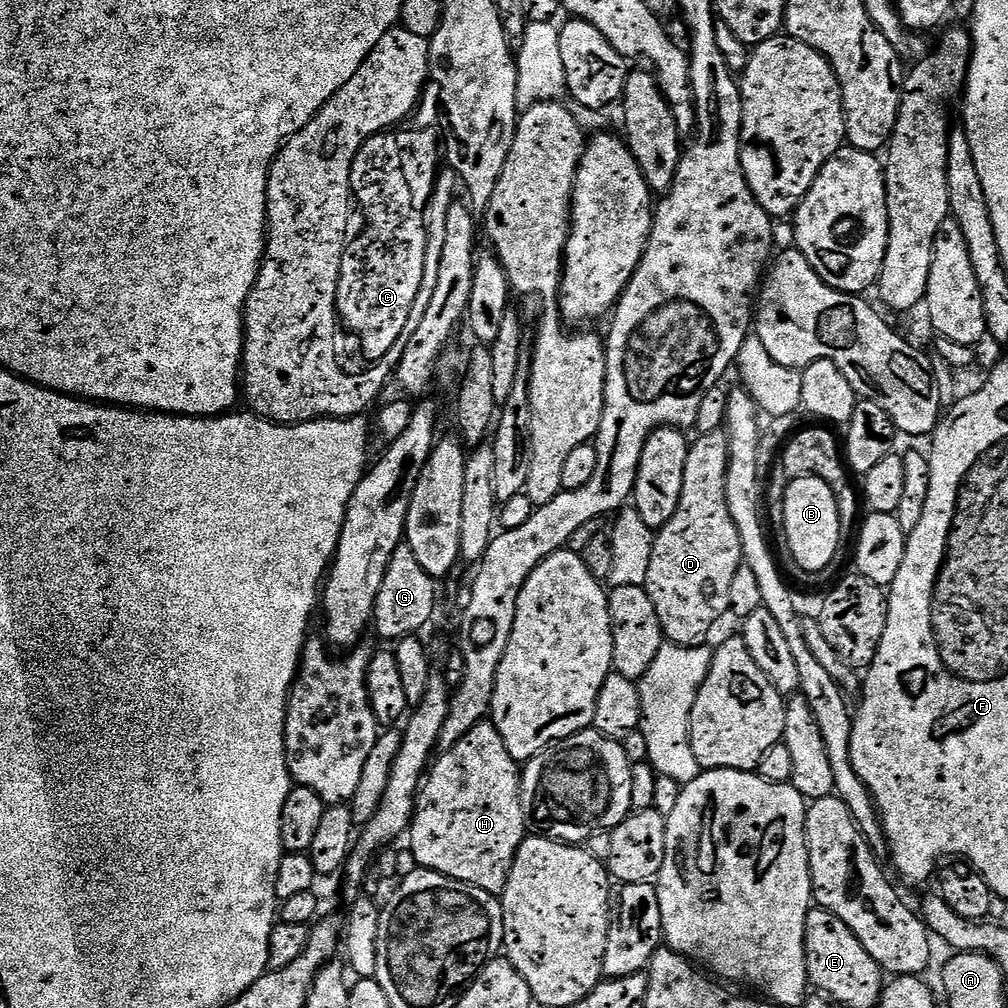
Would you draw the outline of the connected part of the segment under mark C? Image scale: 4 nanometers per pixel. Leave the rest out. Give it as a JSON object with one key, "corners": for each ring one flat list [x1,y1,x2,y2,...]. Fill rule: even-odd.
{"corners":[[416,128,413,132,396,132,400,130,389,130,387,132,381,132,377,135,371,136,365,144,358,150,358,154,354,158,352,163,352,194,355,197,355,202,362,209,363,215,366,217,366,234,361,235,359,238,353,240,348,247,348,252,342,258,340,281,337,286,337,300,336,300,336,314,341,325,344,324,350,331,356,335,356,340,360,343,360,348,369,356,372,362,377,362,384,356,384,348,390,351,398,341,399,336,402,334,403,328,406,326,407,319,410,318,411,308,414,306,416,297,418,296,419,287,422,286,423,278,423,260,410,261,407,258,381,259,380,249,382,247,381,238,376,232,376,224,384,224,384,220,388,220,388,216,392,216,392,224,408,224,408,228,412,228,412,232,416,232,416,228,422,227,426,224,425,212,427,210,428,203,431,201,432,192,435,190,437,176,440,175,442,169,442,152,440,156,440,140,436,137,436,132,432,128]]}

